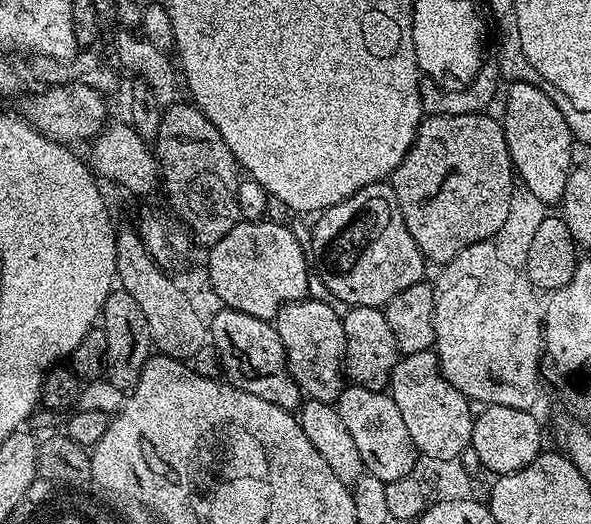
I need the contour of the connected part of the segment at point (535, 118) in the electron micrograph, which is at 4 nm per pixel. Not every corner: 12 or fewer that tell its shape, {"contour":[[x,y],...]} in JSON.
{"contour":[[510,82],[503,126],[513,170],[560,204],[575,140],[530,83]]}

